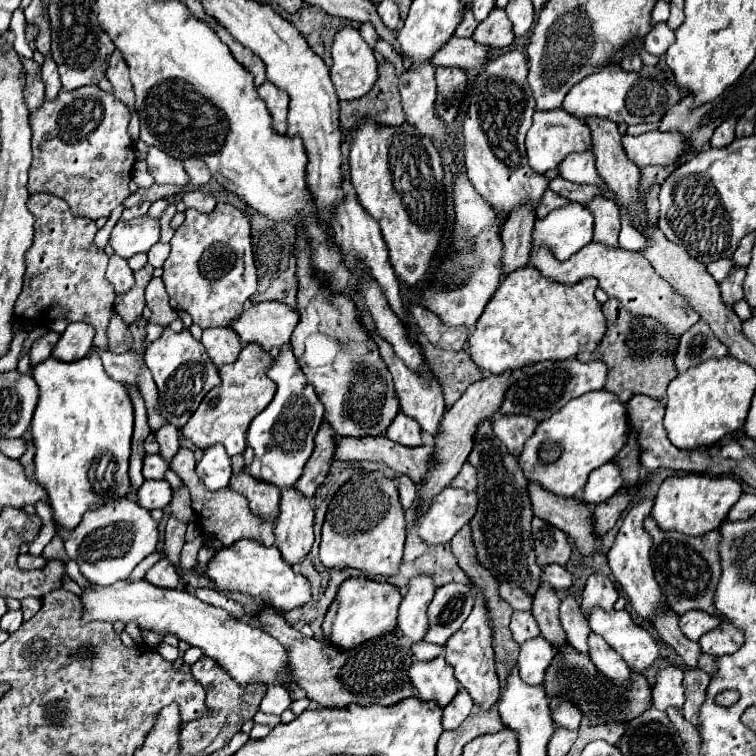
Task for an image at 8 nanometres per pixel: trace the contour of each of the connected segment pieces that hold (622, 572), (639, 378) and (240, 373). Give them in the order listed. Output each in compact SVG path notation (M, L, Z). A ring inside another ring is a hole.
M640 500L638 504L634 504L628 510L628 514L622 520L622 526L620 526L620 530L616 534L614 546L608 552L608 564L610 564L610 570L612 570L614 578L618 580L618 584L622 586L622 590L626 592L626 596L630 598L632 608L642 618L650 618L650 614L660 604L666 602L664 596L662 596L662 592L660 592L660 588L658 588L658 582L654 580L654 570L652 570L652 564L650 564L652 540L650 540L650 534L644 530L644 520L646 520L646 516L650 516L652 504L654 504L654 500Z
M608 300L606 304L602 304L602 310L608 320L604 340L598 344L594 352L580 352L576 358L582 362L602 360L608 366L608 380L604 388L616 394L622 404L626 404L634 394L646 394L656 400L662 400L666 396L666 386L672 378L676 378L676 368L672 360L676 346L672 344L672 354L666 356L668 340L664 332L652 320L636 318L630 312L626 312L618 304L618 300Z
M246 344L236 362L220 368L222 384L206 394L186 426L180 428L182 436L192 440L192 444L200 450L206 450L220 442L226 446L226 452L230 456L242 454L246 448L246 432L250 422L262 412L262 408L270 404L276 392L276 384L266 376L266 368L270 366L270 362L270 354L264 352L258 344Z

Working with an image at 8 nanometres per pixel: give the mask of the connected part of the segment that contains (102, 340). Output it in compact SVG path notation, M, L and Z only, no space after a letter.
M46 192L30 194L28 198L28 210L36 216L36 230L34 230L34 242L26 252L26 274L24 274L24 288L14 304L14 314L18 318L36 322L36 324L48 324L52 320L66 320L70 322L84 322L94 326L94 344L98 348L106 348L106 328L108 320L112 314L112 304L114 304L114 290L106 282L104 272L108 266L108 256L94 246L94 234L98 232L98 226L94 220L72 216L68 210L68 204L62 202L56 196L50 196Z

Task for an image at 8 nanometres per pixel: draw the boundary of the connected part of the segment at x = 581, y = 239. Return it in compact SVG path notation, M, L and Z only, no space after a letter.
M572 202L556 208L550 216L536 220L532 232L532 246L548 246L558 260L568 260L582 246L592 242L594 216L588 208Z

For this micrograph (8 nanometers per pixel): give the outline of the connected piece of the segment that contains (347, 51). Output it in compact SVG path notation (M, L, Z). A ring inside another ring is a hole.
M344 26L342 30L338 30L334 34L334 42L332 42L332 68L330 68L330 78L336 86L336 94L340 100L352 100L352 98L360 98L364 96L372 84L376 82L378 78L378 62L374 58L374 52L372 48L364 42L364 38L360 36L360 32L356 28L350 28L350 26Z

